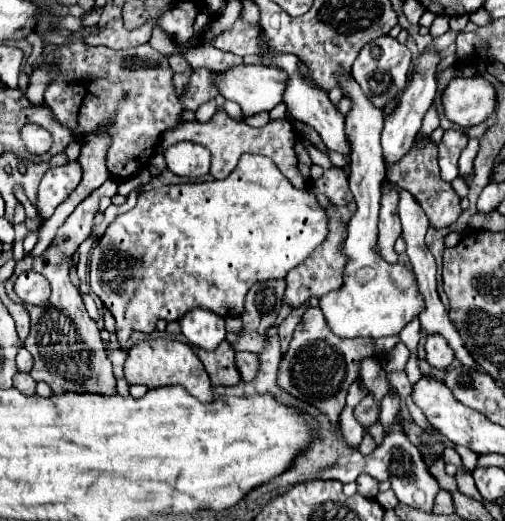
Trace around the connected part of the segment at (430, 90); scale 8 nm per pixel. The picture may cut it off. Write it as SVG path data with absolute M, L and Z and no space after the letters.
M425 49L423 51L419 63L413 67L411 81L409 81L407 89L403 91L397 109L393 111L393 115L389 115L385 119L385 127L381 131L381 149L383 149L383 155L385 155L385 165L387 167L391 167L397 159L401 159L401 155L405 155L413 147L415 135L421 127L421 121L423 121L427 109L431 107L431 103L435 99L435 91L437 91L435 71L437 71L439 63L441 63L441 53L439 51L435 51L435 49Z

